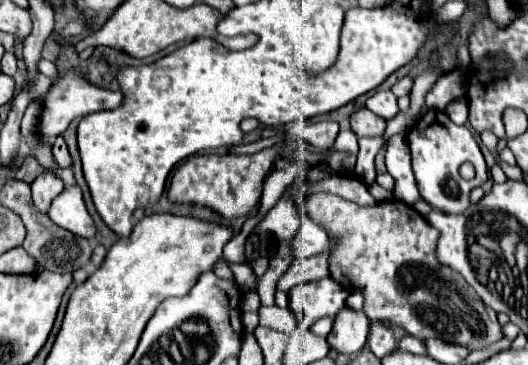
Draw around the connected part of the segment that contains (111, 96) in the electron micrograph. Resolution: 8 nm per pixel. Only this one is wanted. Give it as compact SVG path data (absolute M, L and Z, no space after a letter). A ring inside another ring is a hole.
M76 72L60 74L44 98L44 112L40 116L40 134L44 138L54 138L62 134L74 118L84 118L86 114L100 112L100 110L114 110L122 106L122 100L124 100L122 92L112 92L112 90L102 90L98 86L92 86Z

